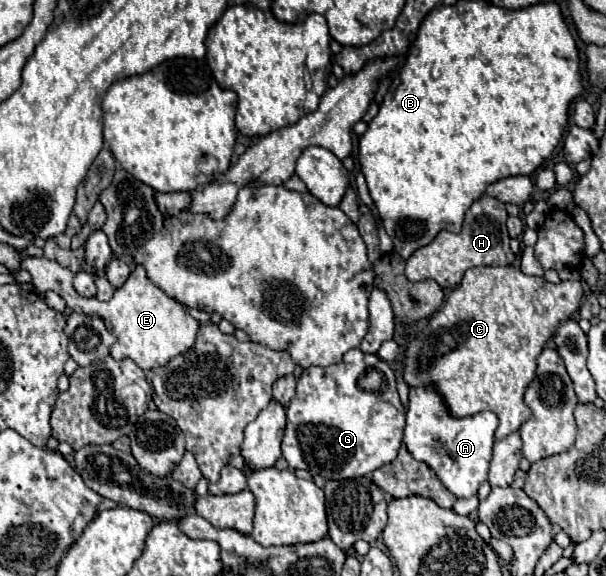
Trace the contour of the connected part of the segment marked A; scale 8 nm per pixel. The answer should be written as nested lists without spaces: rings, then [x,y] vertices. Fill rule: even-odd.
[[[411,388],[405,446],[409,454],[433,468],[437,478],[455,498],[471,498],[487,480],[487,468],[493,448],[493,432],[499,420],[493,412],[479,412],[467,418],[453,418],[435,390]]]

